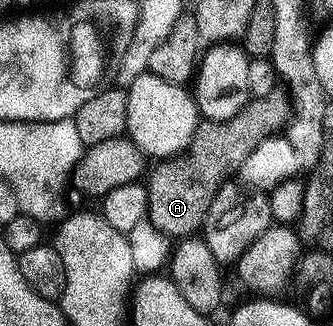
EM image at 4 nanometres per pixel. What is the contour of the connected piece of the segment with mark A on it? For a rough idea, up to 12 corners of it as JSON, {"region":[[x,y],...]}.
{"region":[[275,90],[199,127],[183,164],[149,173],[148,223],[193,237],[222,185],[285,129]]}

